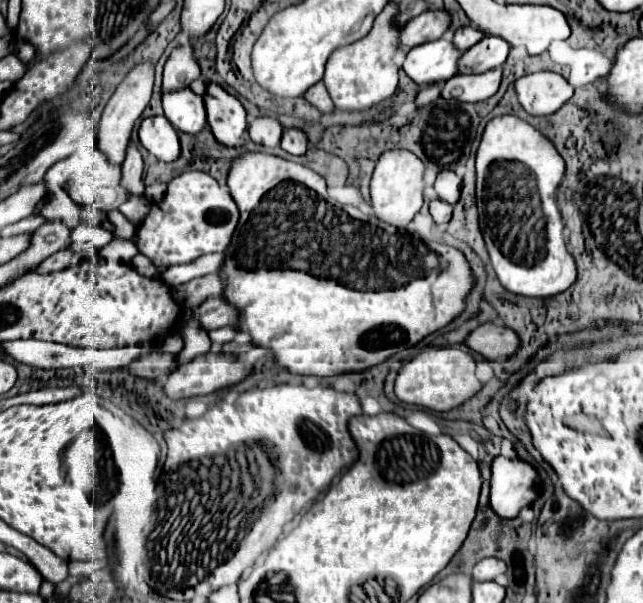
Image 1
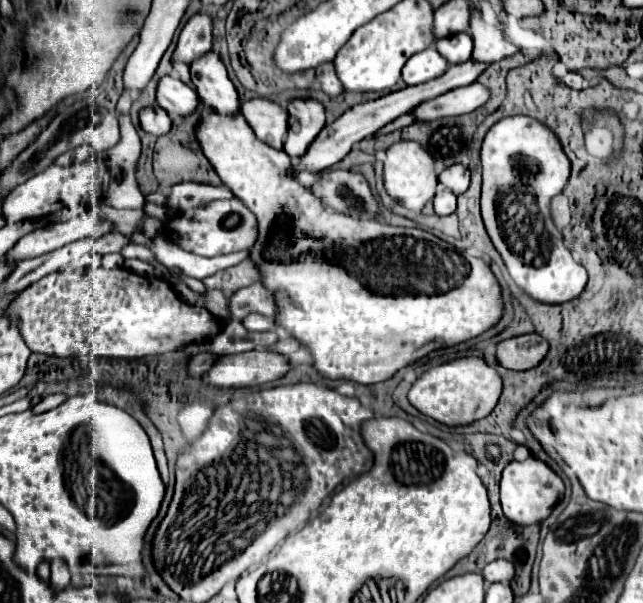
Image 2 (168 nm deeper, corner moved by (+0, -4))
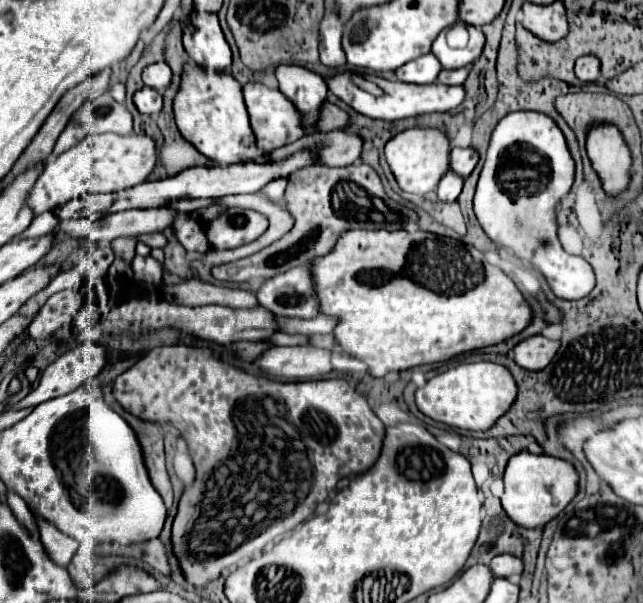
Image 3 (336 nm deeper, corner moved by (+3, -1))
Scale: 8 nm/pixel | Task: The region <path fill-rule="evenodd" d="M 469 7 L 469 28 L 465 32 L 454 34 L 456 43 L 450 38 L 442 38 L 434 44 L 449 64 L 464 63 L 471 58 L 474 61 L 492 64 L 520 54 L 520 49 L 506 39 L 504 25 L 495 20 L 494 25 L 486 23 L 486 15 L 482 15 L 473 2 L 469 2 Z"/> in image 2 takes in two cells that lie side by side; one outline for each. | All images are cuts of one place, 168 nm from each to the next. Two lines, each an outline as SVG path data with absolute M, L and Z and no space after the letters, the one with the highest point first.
M469 2L469 7L470 21L466 32L473 40L472 58L474 61L492 64L520 54L520 49L512 41L506 39L504 25L495 20L494 25L486 23L484 21L487 18L486 15L482 15L473 2Z
M467 32L454 34L456 43L453 43L450 38L442 38L435 42L435 47L438 52L445 57L449 64L464 63L472 58L473 40Z

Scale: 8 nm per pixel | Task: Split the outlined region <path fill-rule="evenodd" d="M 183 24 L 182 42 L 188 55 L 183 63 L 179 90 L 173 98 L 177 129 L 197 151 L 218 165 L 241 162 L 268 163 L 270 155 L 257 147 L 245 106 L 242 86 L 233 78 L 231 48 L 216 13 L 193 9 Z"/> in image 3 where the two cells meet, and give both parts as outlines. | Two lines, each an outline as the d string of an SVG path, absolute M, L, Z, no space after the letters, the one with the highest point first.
M193 9L183 24L182 42L188 59L200 68L225 72L231 67L231 48L216 13Z
M192 61L183 63L183 73L181 75L179 90L173 98L173 113L177 129L183 138L193 144L197 151L206 158L218 163L218 165L230 165L241 162L268 163L270 155L257 147L255 136L251 130L249 114L245 106L242 86L233 78L230 68L225 72L213 72L200 68Z

